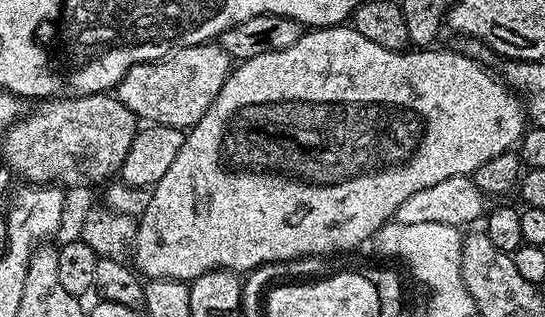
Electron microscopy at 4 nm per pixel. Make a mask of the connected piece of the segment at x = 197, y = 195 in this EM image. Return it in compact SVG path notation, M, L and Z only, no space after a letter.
M336 26L312 28L299 35L293 46L285 46L285 50L257 54L257 58L236 63L209 110L184 135L181 151L177 153L173 166L169 166L165 178L153 185L149 206L145 206L142 216L137 220L139 229L133 253L134 267L152 280L190 282L215 268L244 274L262 264L279 264L282 260L295 260L298 256L347 252L366 240L368 243L379 227L394 217L397 206L401 206L405 198L417 194L417 190L425 190L425 186L437 186L437 182L445 182L445 178L471 176L481 162L489 162L489 158L497 158L497 154L512 151L525 131L525 105L522 99L496 73L495 77L489 69L482 68L476 57L465 56L459 50L433 51L382 49L376 42L359 34L356 28Z

